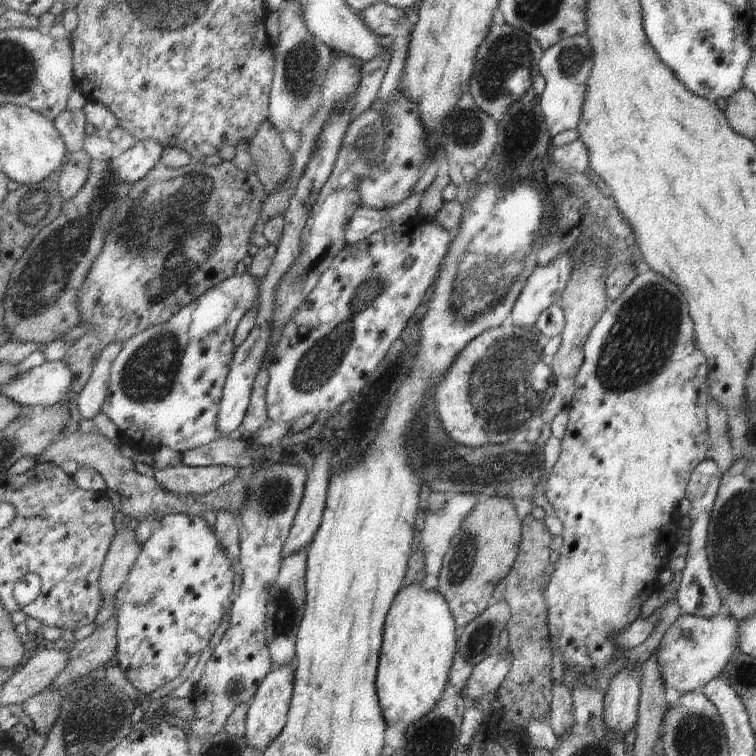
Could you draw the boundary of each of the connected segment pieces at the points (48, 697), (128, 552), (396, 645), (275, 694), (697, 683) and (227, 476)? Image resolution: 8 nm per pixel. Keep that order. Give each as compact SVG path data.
M49 688L29 698L22 708L34 723L35 731L49 736L62 714L62 690Z
M121 526L113 538L99 582L101 594L108 602L114 602L116 594L127 582L127 577L136 565L141 549L142 544L137 542L135 530Z
M422 581L404 584L391 605L386 617L377 678L377 694L381 706L385 706L385 722L403 733L431 714L441 702L461 640L457 637L451 604L441 592L423 588Z
M290 664L275 666L260 684L260 688L250 704L246 722L246 742L247 746L251 750L255 750L257 754L265 754L288 725L288 714L294 695L295 672L296 669Z
M724 610L710 617L679 615L663 632L654 650L664 688L672 688L679 694L690 693L699 691L711 678L721 676L721 670L738 652L737 624L738 620Z
M181 464L176 467L165 467L164 469L154 470L155 480L167 490L173 492L177 496L181 494L207 494L213 492L218 488L233 482L241 472L246 472L241 468L231 468L231 466L210 466L210 467L191 467L189 465Z

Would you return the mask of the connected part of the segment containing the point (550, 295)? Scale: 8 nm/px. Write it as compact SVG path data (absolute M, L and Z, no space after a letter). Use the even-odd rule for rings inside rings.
M568 250L565 254L559 254L551 264L537 266L516 300L512 310L513 325L524 328L535 326L545 310L558 304L569 286L573 267Z

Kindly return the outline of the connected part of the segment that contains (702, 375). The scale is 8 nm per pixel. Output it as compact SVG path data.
M644 268L643 274L637 274L629 282L619 298L613 300L613 304L606 308L601 320L593 328L584 348L583 366L579 369L576 378L575 398L569 407L569 421L564 437L561 439L561 453L554 467L551 469L546 480L545 496L555 511L555 516L565 524L563 530L563 544L559 549L560 557L554 564L555 572L546 590L545 602L548 612L549 640L553 650L561 654L564 666L571 666L577 672L580 680L592 682L593 676L607 664L614 661L615 657L622 655L624 651L617 646L615 636L629 628L629 624L641 614L641 606L645 606L645 600L657 590L661 589L661 570L666 566L671 568L673 558L671 554L679 541L681 530L681 515L678 512L681 502L685 502L685 490L691 480L693 468L705 459L709 448L705 408L709 403L709 391L707 380L707 364L701 350L693 336L693 324L687 316L687 298L679 292L679 288L669 282L667 278L655 274L651 269Z

